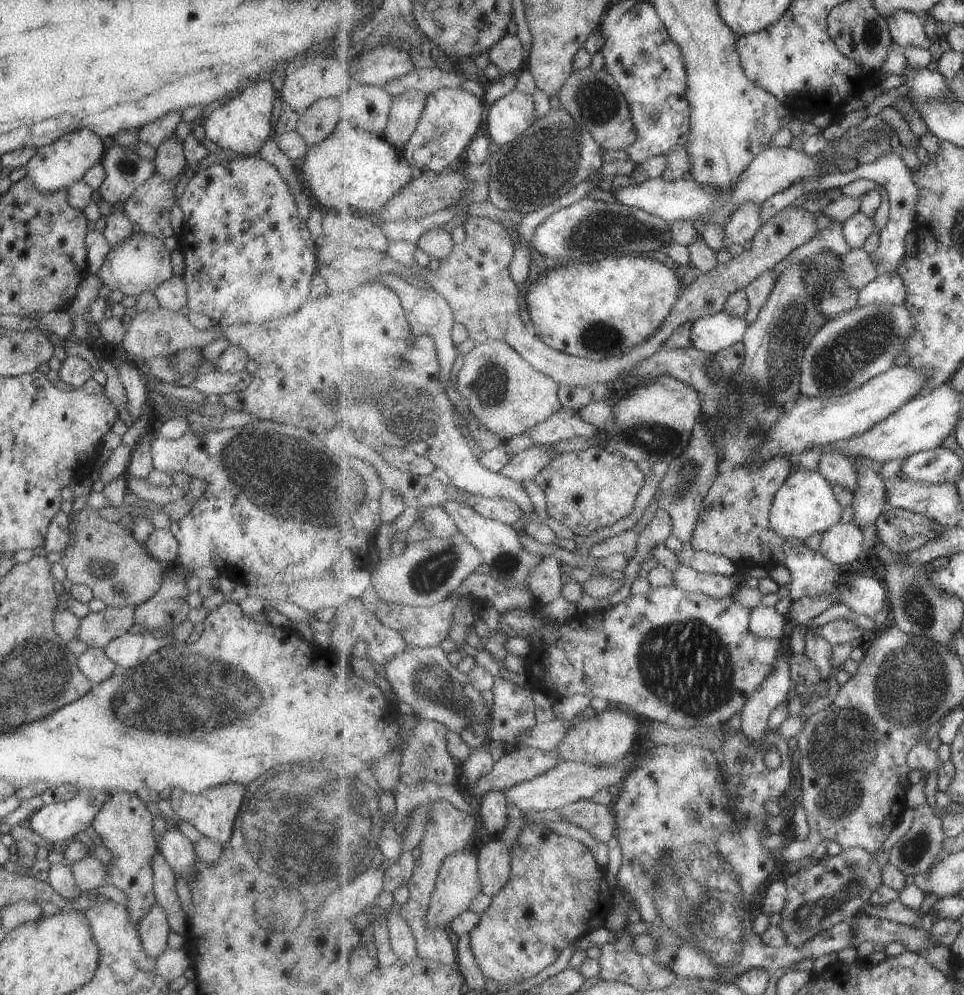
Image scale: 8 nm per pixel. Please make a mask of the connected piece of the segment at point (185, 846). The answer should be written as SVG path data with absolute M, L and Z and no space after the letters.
M170 827L160 837L158 852L164 855L165 861L171 866L175 876L182 875L188 882L195 876L195 860L197 854L193 843L179 829L179 827Z

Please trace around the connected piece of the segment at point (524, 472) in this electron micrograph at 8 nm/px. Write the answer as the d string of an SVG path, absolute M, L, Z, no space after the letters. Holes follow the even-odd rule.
M536 443L514 456L508 466L503 468L501 472L519 483L525 480L536 481L536 477L539 476L540 472L558 456L555 446ZM549 449L553 449L553 452L551 453Z

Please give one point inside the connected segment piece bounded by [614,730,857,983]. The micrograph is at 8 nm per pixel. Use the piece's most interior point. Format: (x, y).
(692, 821)

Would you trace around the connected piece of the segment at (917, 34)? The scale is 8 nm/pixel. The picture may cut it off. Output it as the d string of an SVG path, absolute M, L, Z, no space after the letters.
M896 11L887 17L893 32L896 45L902 48L918 46L920 48L932 48L932 39L928 36L925 22L921 15L910 11Z

